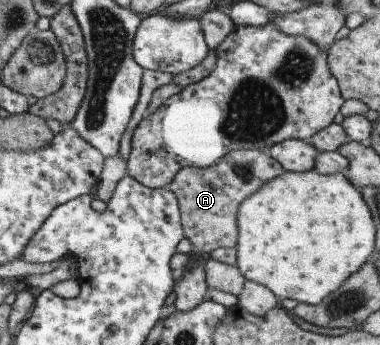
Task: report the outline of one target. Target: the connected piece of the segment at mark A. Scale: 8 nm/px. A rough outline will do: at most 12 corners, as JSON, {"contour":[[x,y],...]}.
{"contour":[[265,150],[165,186],[192,249],[235,248],[238,204],[284,170]]}

